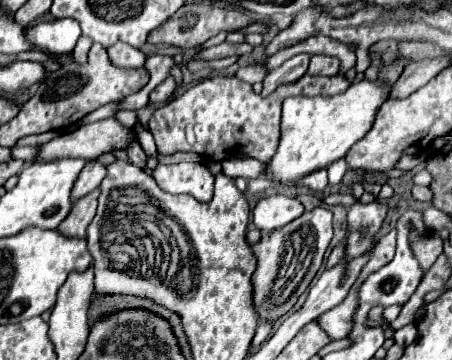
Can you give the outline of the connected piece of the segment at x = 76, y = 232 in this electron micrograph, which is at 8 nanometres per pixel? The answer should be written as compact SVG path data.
M100 188L92 190L84 198L76 200L74 208L68 214L68 218L64 220L64 224L58 226L60 232L64 232L66 236L86 236L86 228L88 228L88 224L92 222L94 214L96 214L98 196L100 196Z

